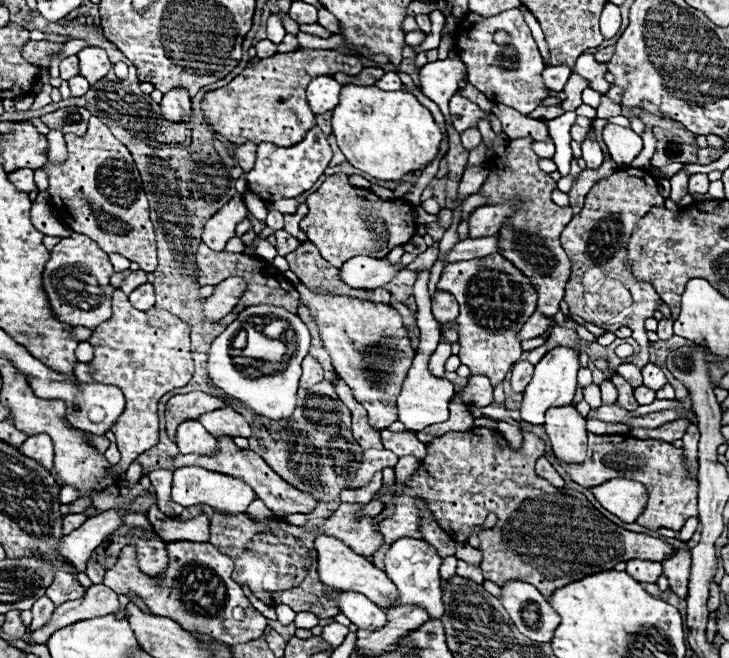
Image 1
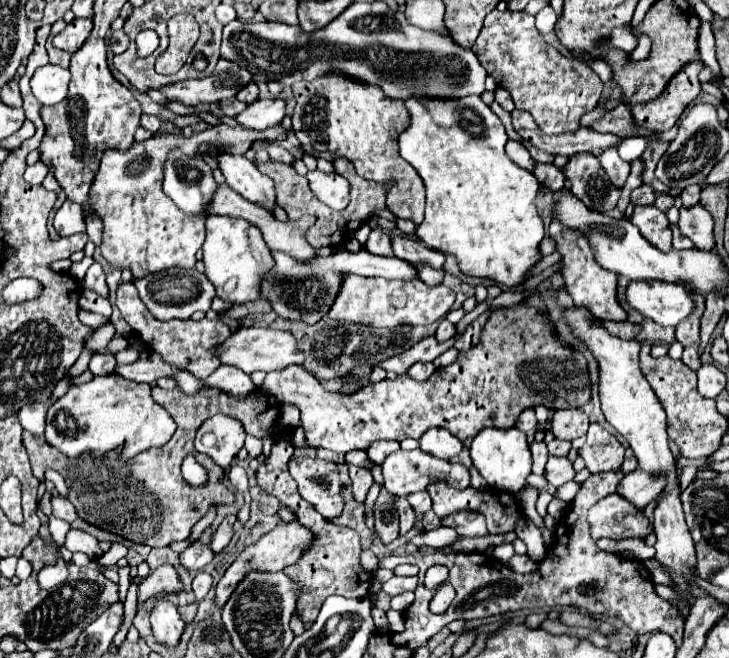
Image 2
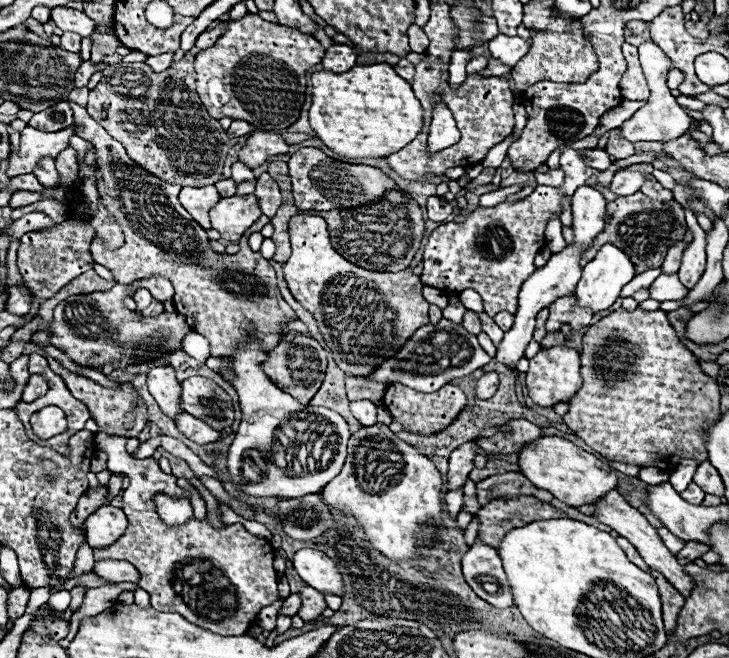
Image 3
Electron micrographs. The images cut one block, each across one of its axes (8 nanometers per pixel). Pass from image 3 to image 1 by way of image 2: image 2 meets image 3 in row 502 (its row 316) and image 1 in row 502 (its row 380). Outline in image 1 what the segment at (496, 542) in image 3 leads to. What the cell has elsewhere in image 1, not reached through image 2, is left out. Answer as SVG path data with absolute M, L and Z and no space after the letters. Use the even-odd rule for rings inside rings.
M472 428L470 432L448 432L436 440L430 440L428 446L428 456L420 460L418 470L406 478L402 486L402 494L398 492L398 486L394 484L392 488L380 488L372 498L380 500L382 506L386 508L388 504L394 504L392 516L384 518L380 522L380 534L384 536L386 544L392 544L396 538L408 536L408 538L422 538L420 532L420 516L418 516L418 504L416 500L422 498L426 508L432 512L432 518L438 522L438 526L454 540L454 542L464 542L468 540L470 532L474 526L484 524L486 516L494 512L498 516L498 524L484 534L480 550L484 554L484 560L480 564L484 578L492 580L494 584L502 586L508 580L522 580L532 586L536 586L546 600L554 594L554 590L580 580L584 576L612 570L618 562L628 562L628 560L666 560L674 554L674 544L652 538L646 534L636 534L630 530L624 530L604 518L588 500L582 492L572 490L568 494L566 490L554 488L550 482L538 478L534 474L534 464L536 460L544 454L544 442L534 436L524 432L524 444L520 450L512 450L504 436L498 430L488 430L488 428ZM218 438L218 444L220 444L220 450L214 456L200 456L200 454L178 454L178 456L174 456L174 470L184 468L188 464L198 464L198 466L210 468L214 472L230 472L230 476L238 476L238 478L246 480L246 484L250 484L254 488L258 498L278 516L310 514L318 506L318 498L314 498L312 494L306 494L306 492L294 488L292 484L288 484L286 480L282 480L256 452L238 450L236 444L232 442L232 438Z

